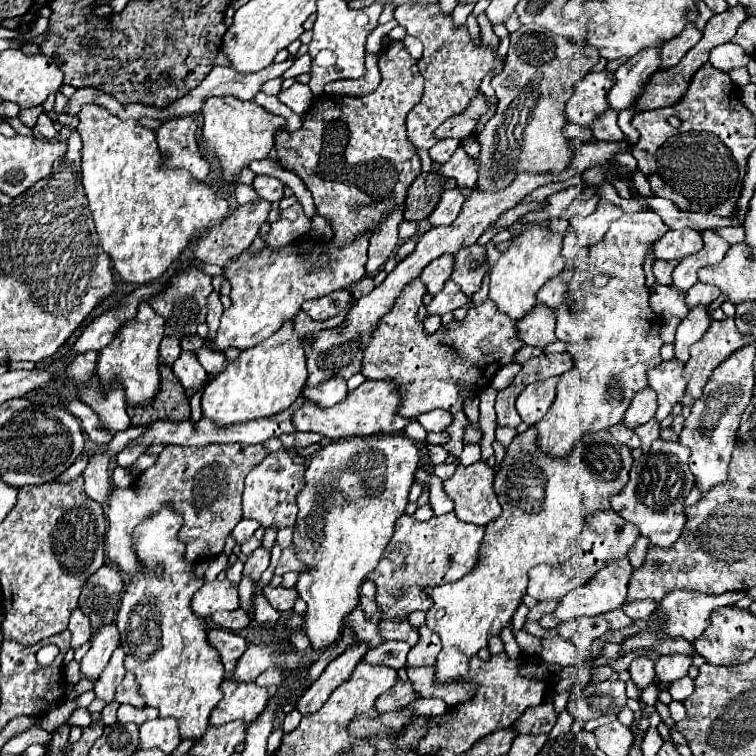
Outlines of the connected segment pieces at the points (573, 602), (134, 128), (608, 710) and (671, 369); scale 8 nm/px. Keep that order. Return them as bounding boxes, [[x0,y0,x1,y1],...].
[[554,556,632,622],[78,104,228,284],[568,680,626,720],[648,360,686,422]]

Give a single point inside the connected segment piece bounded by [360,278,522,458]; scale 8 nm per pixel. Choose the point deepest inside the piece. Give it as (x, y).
(428, 371)

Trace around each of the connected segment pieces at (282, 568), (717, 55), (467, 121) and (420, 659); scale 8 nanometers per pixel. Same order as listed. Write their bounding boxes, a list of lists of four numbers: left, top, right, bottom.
[[274,544,306,576],[710,42,750,70],[434,96,488,140],[408,624,442,666]]

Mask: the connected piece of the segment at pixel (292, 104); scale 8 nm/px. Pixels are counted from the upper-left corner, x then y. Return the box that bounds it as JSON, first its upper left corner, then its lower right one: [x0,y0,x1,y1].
[278,82,313,114]

